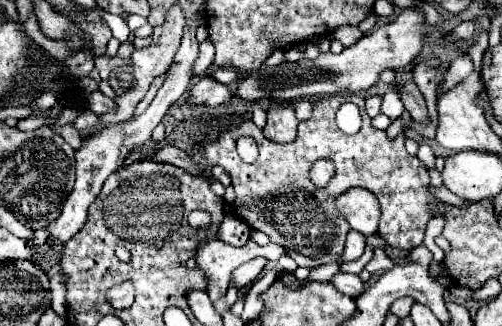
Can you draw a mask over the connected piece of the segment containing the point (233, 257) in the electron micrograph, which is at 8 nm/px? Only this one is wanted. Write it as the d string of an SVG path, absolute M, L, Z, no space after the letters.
M213 240L197 250L197 264L199 270L207 274L209 298L215 302L225 296L231 282L231 270L253 260L255 256L267 256L271 262L277 262L281 254L285 254L285 250L273 242L269 242L267 246L259 246L253 240L247 240L243 246L237 248L221 240Z

